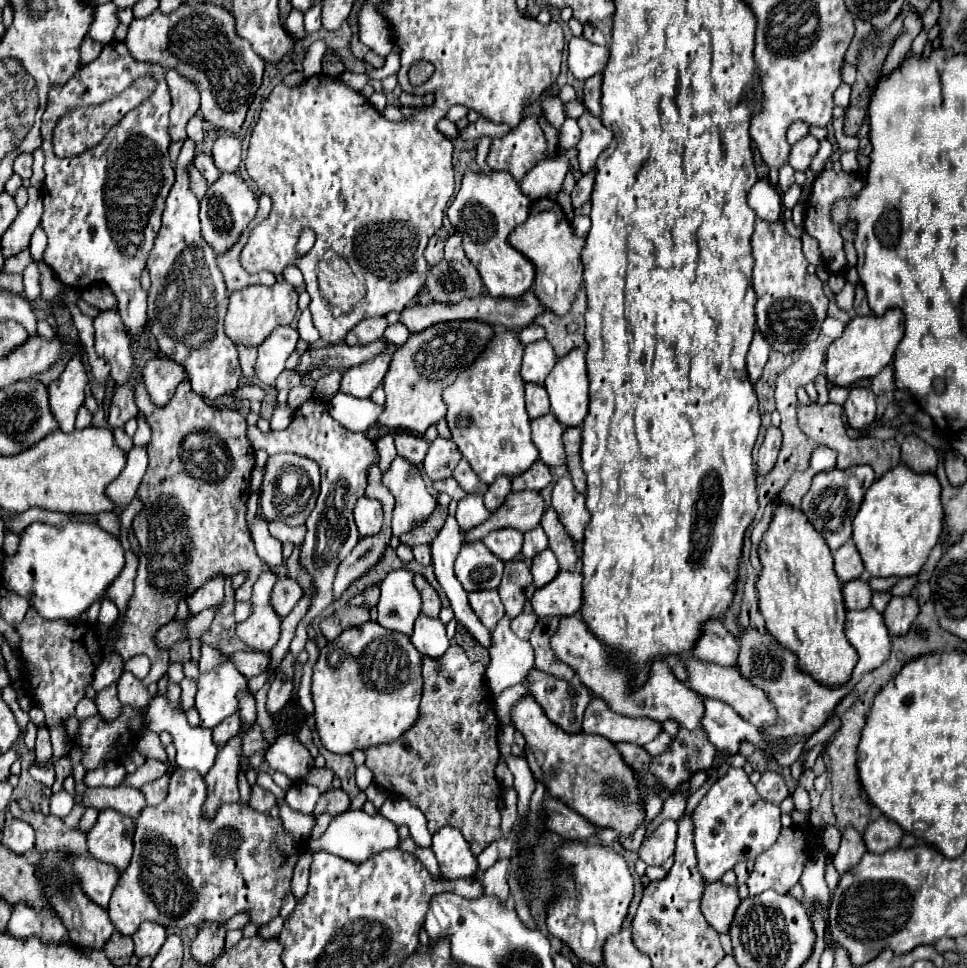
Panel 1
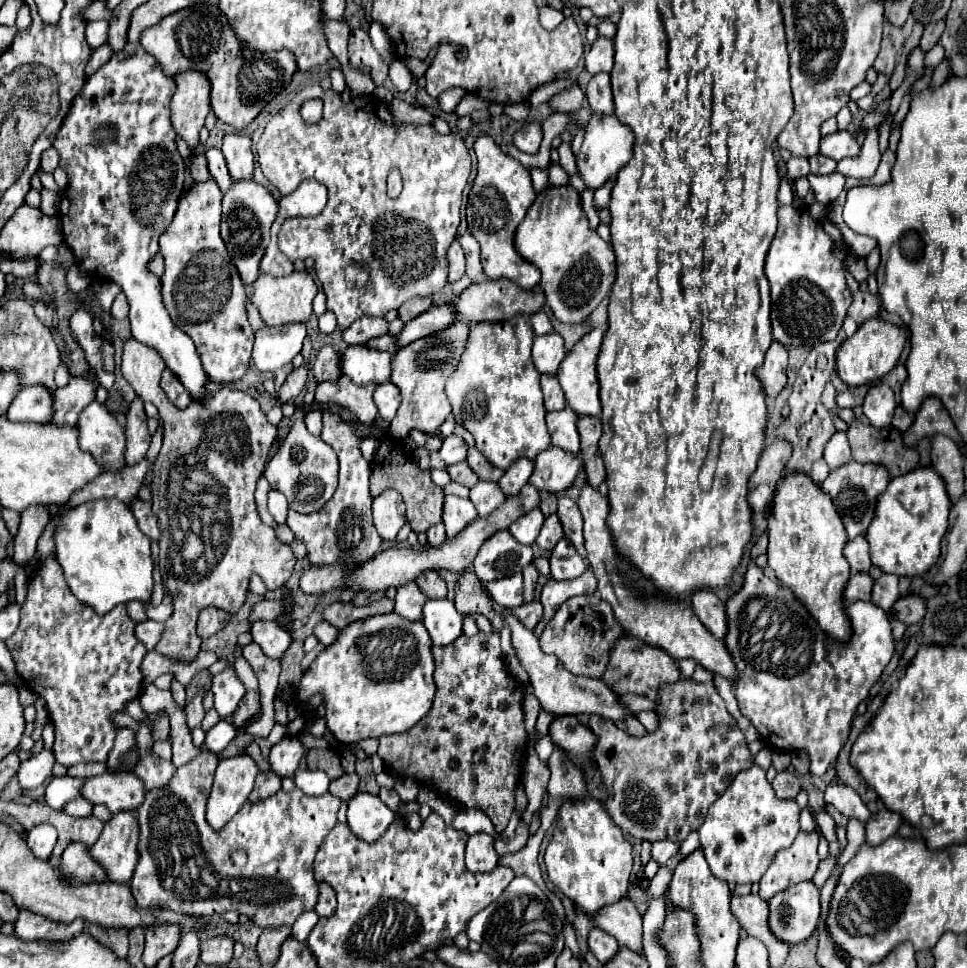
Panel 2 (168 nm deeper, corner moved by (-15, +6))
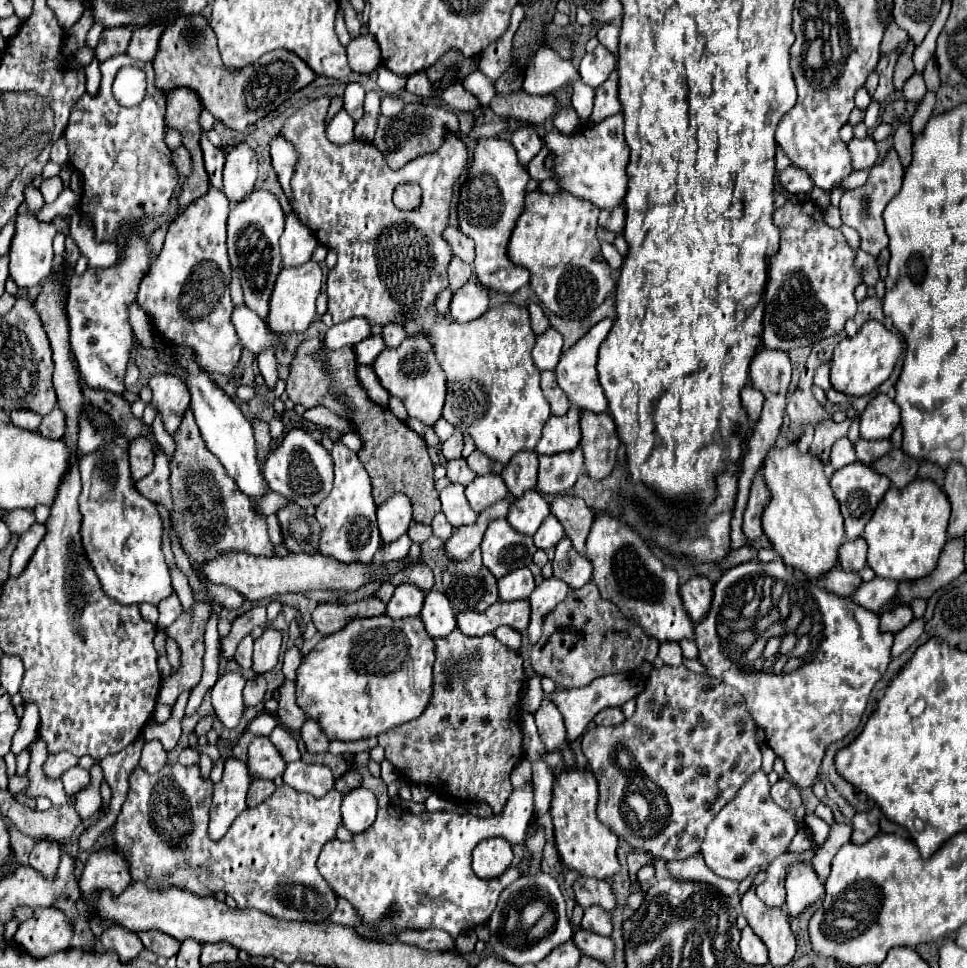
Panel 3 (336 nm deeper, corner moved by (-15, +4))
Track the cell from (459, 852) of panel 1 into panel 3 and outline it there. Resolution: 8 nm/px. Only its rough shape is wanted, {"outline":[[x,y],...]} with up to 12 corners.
{"outline":[[481,840],[473,850],[479,878],[503,874],[513,860],[511,844]]}

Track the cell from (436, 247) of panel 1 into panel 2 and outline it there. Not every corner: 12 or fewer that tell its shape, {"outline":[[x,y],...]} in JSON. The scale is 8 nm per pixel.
{"outline":[[457,240],[449,248],[449,284],[465,274],[465,258]]}

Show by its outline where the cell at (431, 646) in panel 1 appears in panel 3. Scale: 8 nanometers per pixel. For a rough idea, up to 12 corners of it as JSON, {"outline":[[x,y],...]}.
{"outline":[[427,592],[421,620],[431,638],[457,628],[451,602]]}

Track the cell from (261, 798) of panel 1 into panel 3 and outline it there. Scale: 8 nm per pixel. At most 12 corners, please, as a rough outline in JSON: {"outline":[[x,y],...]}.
{"outline":[[255,778],[247,794],[247,806],[259,806],[275,792],[271,780]]}

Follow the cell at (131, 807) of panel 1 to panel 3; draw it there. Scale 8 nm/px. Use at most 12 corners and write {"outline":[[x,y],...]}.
{"outline":[[79,766],[63,774],[65,792],[79,794],[89,786],[91,776]]}

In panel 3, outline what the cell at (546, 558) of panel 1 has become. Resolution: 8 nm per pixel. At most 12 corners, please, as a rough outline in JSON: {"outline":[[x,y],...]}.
{"outline":[[569,538],[555,548],[553,576],[581,588],[593,564],[575,552]]}

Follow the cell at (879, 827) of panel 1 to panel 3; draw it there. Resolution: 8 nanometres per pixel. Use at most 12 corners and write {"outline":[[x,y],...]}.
{"outline":[[867,812],[853,818],[851,842],[863,844],[879,834],[879,822],[871,822]]}

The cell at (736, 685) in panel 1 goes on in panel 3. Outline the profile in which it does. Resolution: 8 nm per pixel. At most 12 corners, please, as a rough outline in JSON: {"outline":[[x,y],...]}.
{"outline":[[599,512],[593,582],[659,642],[695,640],[679,578],[627,524]]}

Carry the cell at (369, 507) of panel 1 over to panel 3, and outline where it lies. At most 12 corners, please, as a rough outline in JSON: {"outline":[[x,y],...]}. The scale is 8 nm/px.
{"outline":[[395,492],[377,506],[383,542],[393,542],[411,524],[411,500]]}

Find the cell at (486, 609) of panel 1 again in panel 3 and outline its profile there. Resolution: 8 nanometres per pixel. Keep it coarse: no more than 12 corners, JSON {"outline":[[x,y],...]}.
{"outline":[[529,568],[499,578],[499,598],[525,600],[535,584]]}

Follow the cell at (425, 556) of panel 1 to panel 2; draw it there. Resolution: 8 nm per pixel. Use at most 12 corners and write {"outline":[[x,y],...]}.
{"outline":[[443,522],[427,530],[431,546],[439,546],[445,540]]}

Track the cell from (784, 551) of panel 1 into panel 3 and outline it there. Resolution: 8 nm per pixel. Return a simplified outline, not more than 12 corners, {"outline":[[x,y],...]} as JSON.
{"outline":[[767,454],[763,534],[811,580],[839,562],[845,528],[821,460]]}

